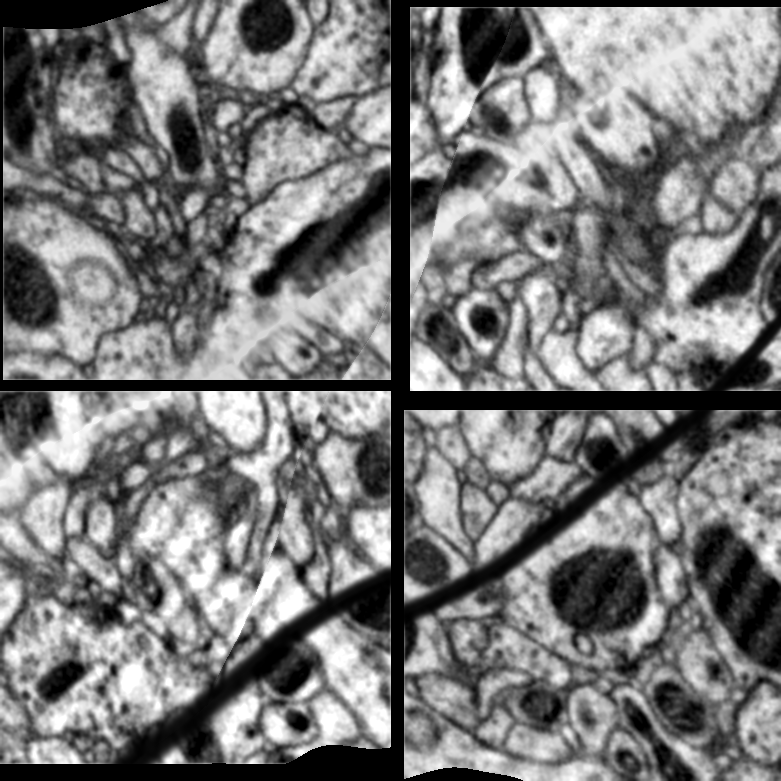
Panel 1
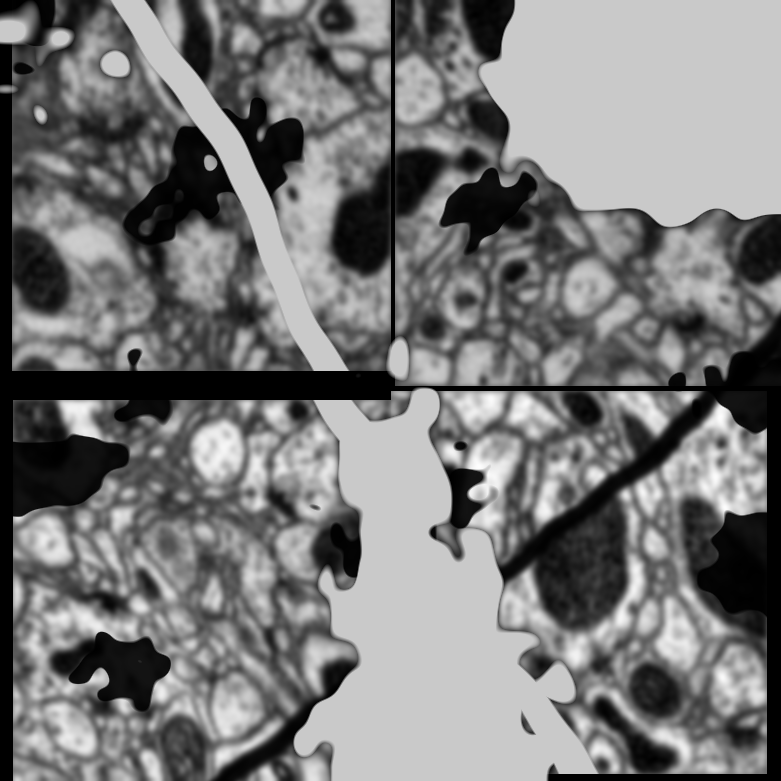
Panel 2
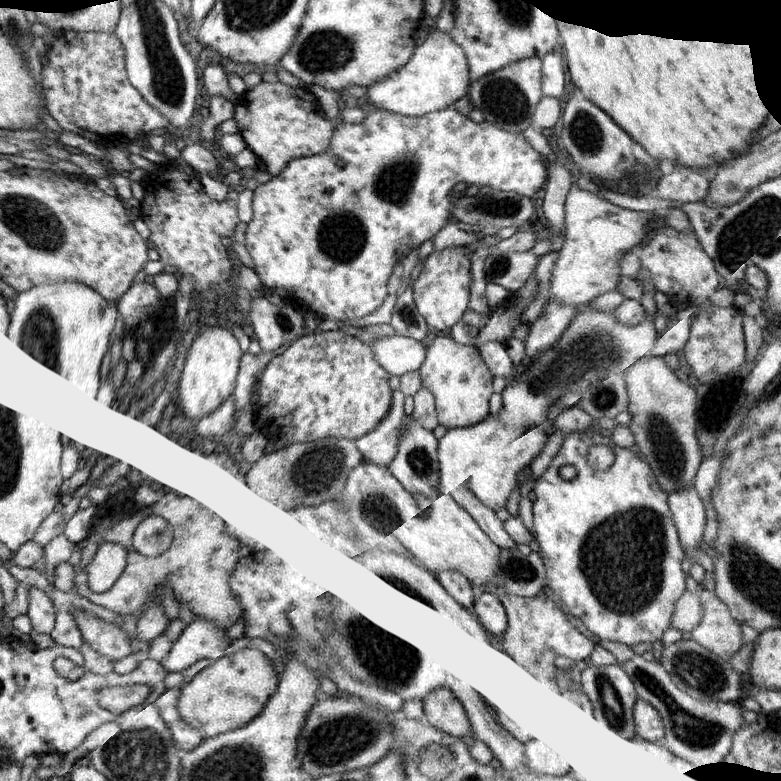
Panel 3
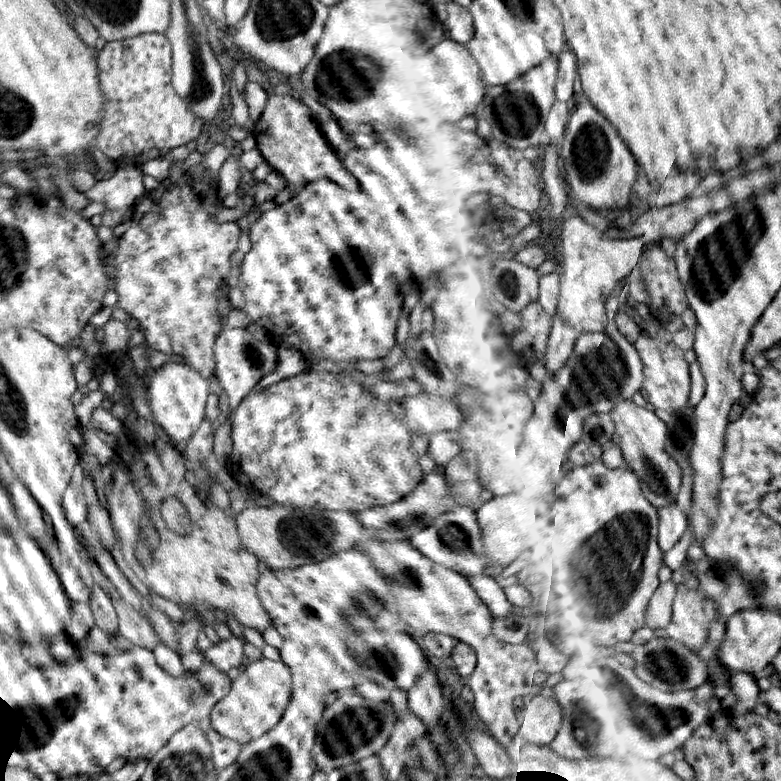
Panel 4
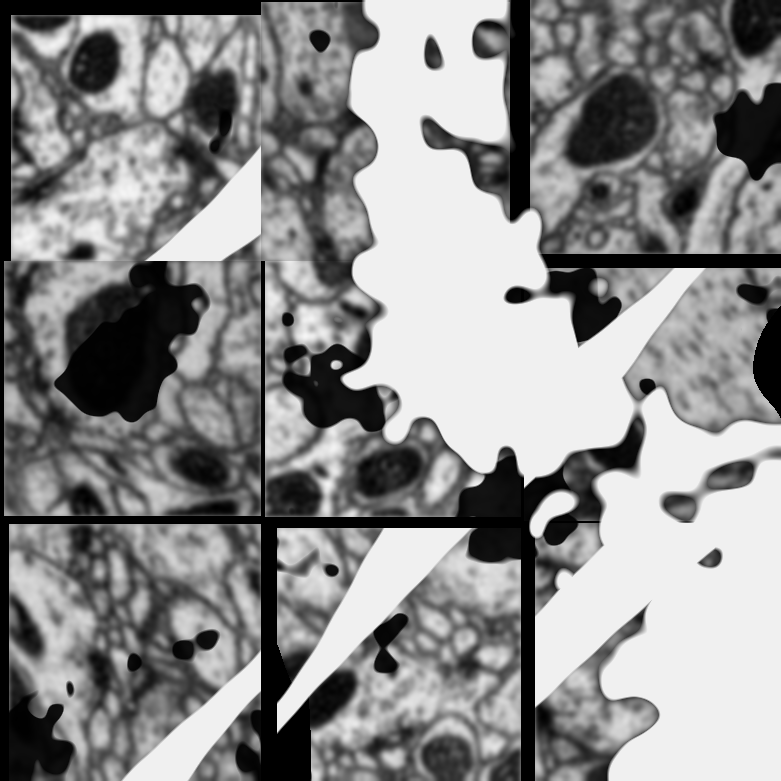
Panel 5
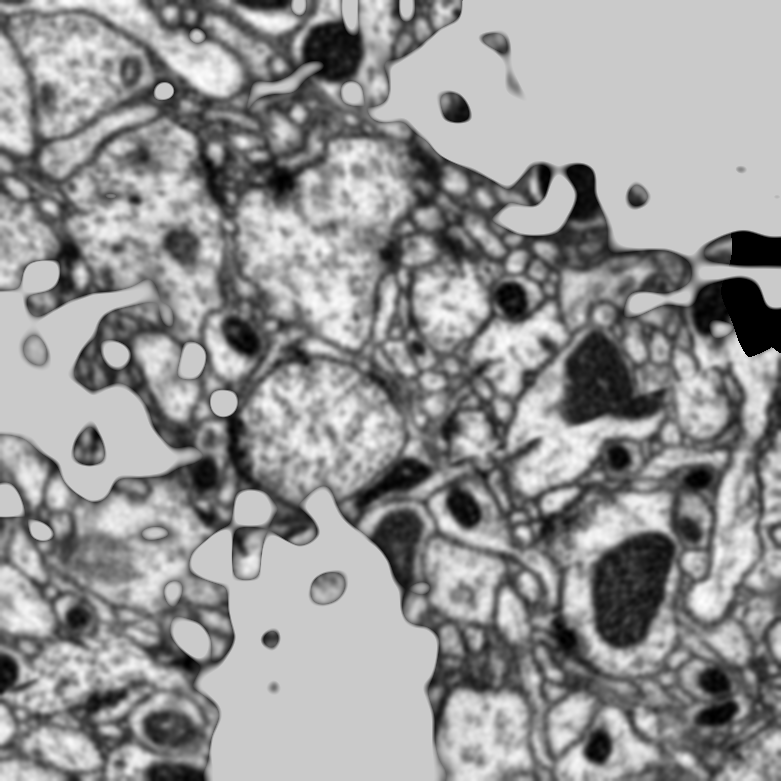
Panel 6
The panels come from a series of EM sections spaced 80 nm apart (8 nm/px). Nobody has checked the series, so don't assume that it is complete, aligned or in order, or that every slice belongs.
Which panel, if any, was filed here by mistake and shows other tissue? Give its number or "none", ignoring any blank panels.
none

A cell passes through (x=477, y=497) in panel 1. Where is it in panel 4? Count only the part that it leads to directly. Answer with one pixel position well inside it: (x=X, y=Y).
(x=452, y=544)

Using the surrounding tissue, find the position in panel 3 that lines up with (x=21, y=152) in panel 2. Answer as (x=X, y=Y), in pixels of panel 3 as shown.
(x=18, y=148)

